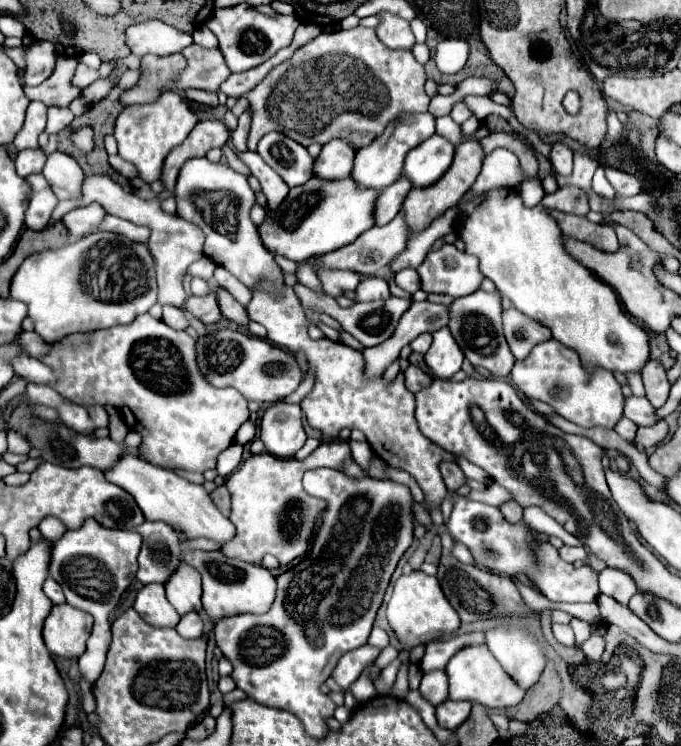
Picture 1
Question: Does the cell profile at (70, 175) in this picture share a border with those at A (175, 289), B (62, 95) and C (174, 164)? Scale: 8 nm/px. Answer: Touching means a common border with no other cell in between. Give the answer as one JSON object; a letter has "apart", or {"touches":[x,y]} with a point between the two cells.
{"A":{"touches":[78,194]},"B":"apart","C":"apart"}

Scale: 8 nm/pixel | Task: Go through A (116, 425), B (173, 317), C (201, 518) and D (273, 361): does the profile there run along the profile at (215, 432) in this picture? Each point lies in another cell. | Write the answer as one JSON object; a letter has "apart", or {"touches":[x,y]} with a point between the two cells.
{"A":{"touches":[120,414]},"B":{"touches":[172,327]},"C":{"touches":[154,464]},"D":{"touches":[209,381]}}

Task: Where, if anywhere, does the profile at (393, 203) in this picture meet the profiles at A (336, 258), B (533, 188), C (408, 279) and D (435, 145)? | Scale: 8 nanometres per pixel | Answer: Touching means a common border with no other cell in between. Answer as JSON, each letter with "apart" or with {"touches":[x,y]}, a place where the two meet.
{"A":{"touches":[390,220]},"B":"apart","C":"apart","D":{"touches":[408,179]}}

